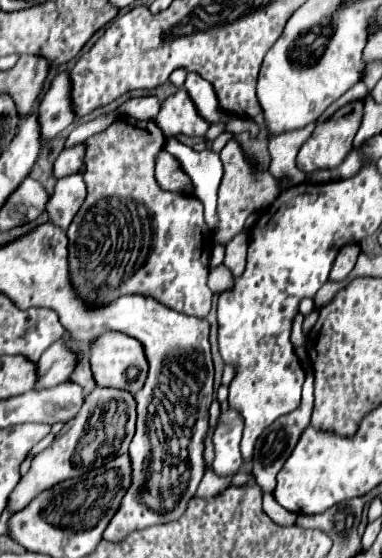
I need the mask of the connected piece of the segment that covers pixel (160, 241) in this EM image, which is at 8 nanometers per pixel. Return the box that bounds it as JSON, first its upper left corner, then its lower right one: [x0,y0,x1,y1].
[67,117,211,317]

